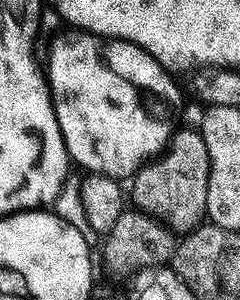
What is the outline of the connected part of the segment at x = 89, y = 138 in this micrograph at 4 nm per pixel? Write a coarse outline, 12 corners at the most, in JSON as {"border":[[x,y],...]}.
{"border":[[85,30],[46,78],[73,164],[131,180],[184,95],[144,48]]}

